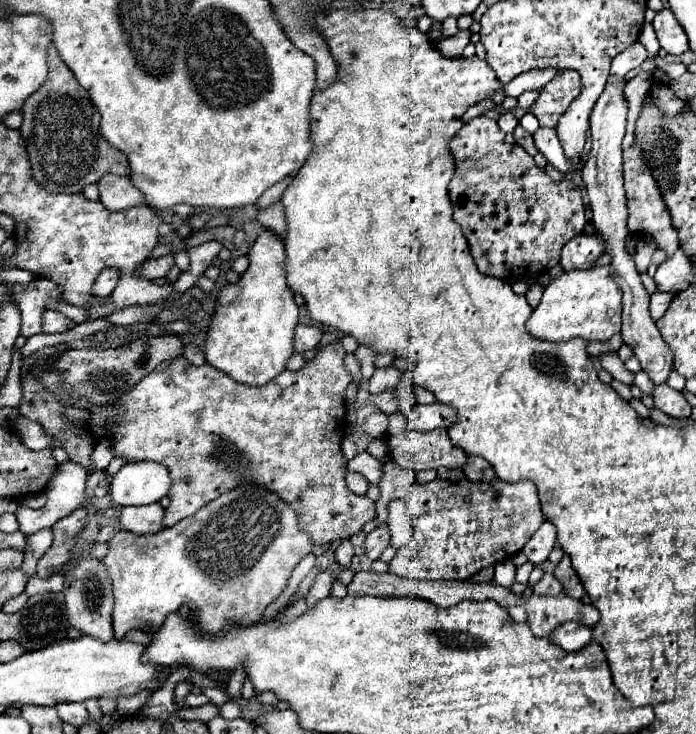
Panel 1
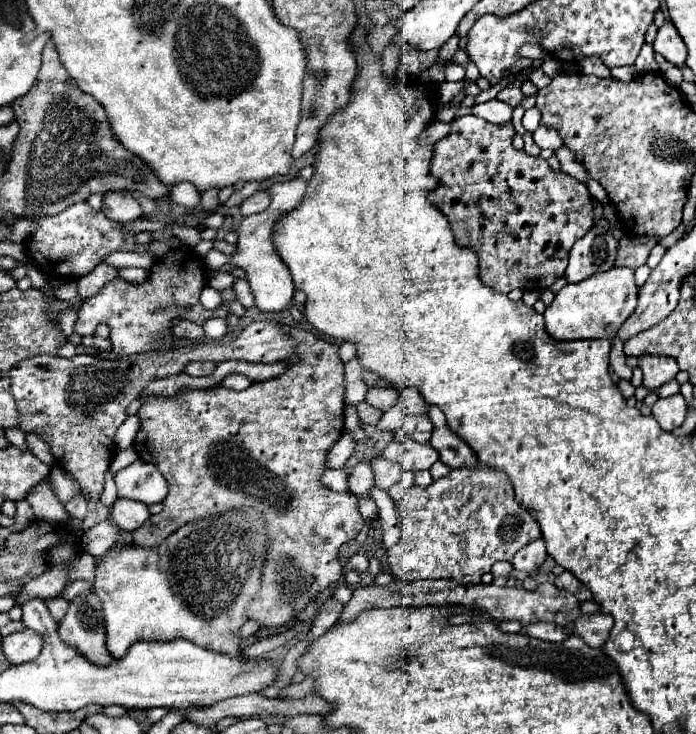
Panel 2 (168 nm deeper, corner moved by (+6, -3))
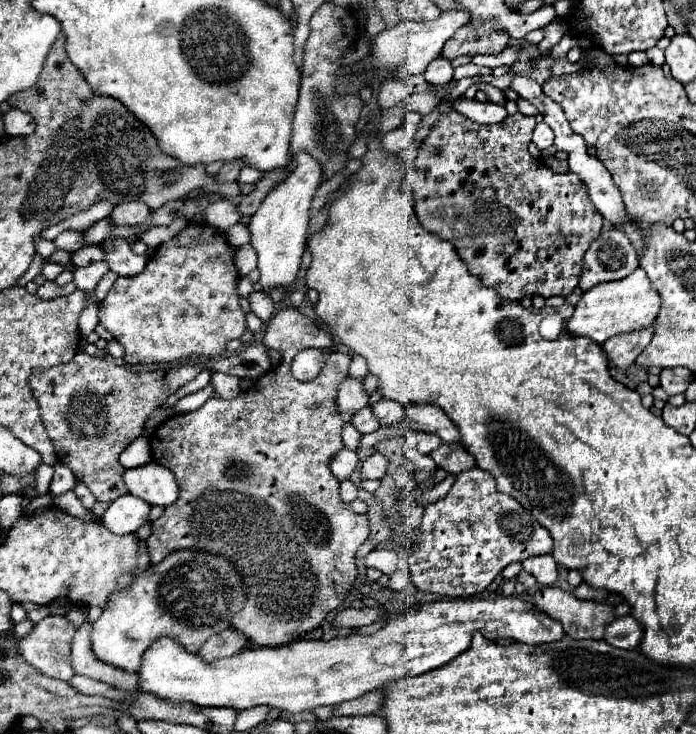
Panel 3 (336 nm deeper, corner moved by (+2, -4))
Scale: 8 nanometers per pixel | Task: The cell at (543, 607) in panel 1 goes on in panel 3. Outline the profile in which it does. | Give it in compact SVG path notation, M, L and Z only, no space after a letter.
M628 615L618 617L606 627L604 641L620 649L638 649L638 645L642 643L642 635L644 635L642 625L632 615Z

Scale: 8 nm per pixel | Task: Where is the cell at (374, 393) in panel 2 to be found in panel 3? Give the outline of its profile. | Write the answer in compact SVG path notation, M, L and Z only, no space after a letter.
M380 399L378 403L372 405L372 411L374 411L374 415L382 427L398 425L404 417L404 407L400 403L390 401L390 399Z

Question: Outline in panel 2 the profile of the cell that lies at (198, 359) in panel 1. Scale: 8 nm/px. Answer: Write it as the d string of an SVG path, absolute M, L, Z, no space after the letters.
M188 362L184 366L184 374L188 376L208 376L216 368L214 362Z

